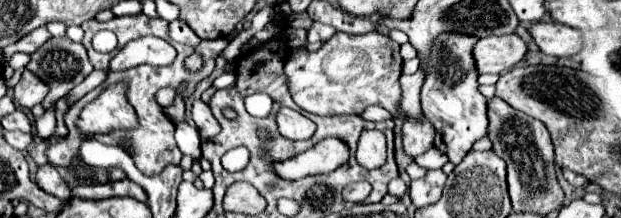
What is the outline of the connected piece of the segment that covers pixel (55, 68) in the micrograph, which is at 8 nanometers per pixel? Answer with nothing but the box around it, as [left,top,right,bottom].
[27,36,93,110]

